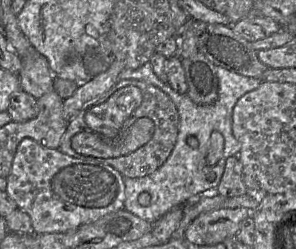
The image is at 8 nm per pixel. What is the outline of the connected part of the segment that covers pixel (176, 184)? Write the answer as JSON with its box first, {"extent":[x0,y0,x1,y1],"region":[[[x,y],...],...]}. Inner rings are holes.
{"extent":[119,63,262,223],"region":[[[149,63],[144,64],[138,69],[124,69],[119,75],[122,79],[137,79],[148,82],[163,92],[165,92],[174,102],[179,115],[179,131],[174,149],[165,163],[150,175],[140,178],[125,178],[125,202],[124,208],[134,215],[150,223],[156,222],[163,217],[175,206],[182,206],[187,203],[188,199],[196,199],[201,195],[214,192],[221,180],[225,169],[226,160],[231,156],[238,158],[240,144],[232,132],[232,112],[233,108],[240,97],[244,94],[255,90],[261,83],[262,79],[239,75],[230,70],[216,66],[218,77],[218,99],[211,105],[199,105],[193,102],[187,94],[181,94],[173,90],[168,84],[160,80]],[[141,193],[148,193],[150,201],[148,205],[141,205],[138,197]]]}

